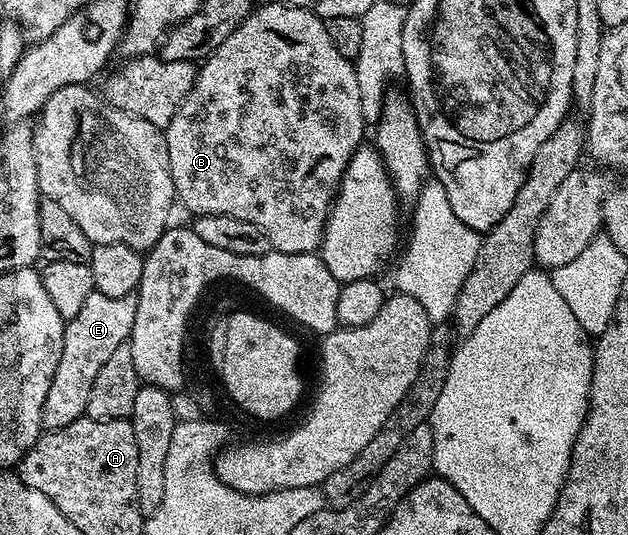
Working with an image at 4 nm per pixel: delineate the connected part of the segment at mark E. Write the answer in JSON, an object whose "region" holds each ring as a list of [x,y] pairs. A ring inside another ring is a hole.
{"region":[[[92,290],[78,314],[65,322],[62,361],[58,361],[58,369],[54,369],[54,381],[50,381],[46,402],[42,404],[40,426],[44,431],[57,431],[85,418],[84,410],[86,401],[90,401],[94,377],[98,377],[98,369],[102,369],[103,363],[114,354],[114,349],[132,338],[135,312],[135,295],[106,297]]]}

